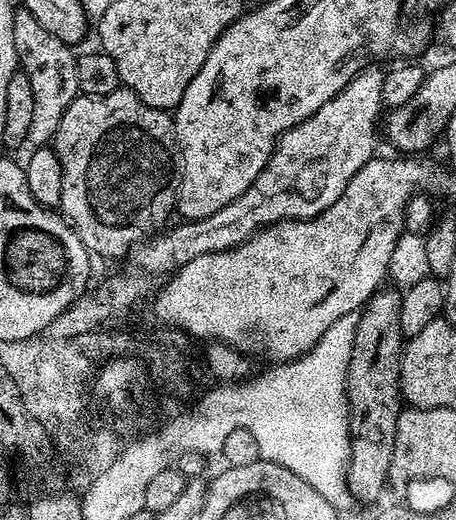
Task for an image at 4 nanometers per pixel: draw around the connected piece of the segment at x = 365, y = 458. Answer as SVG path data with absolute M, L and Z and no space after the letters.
M382 288L365 303L355 328L351 364L345 377L345 405L349 408L349 466L345 470L345 482L358 503L375 501L387 490L389 481L395 428L403 409L397 385L403 349L400 307L401 294Z

